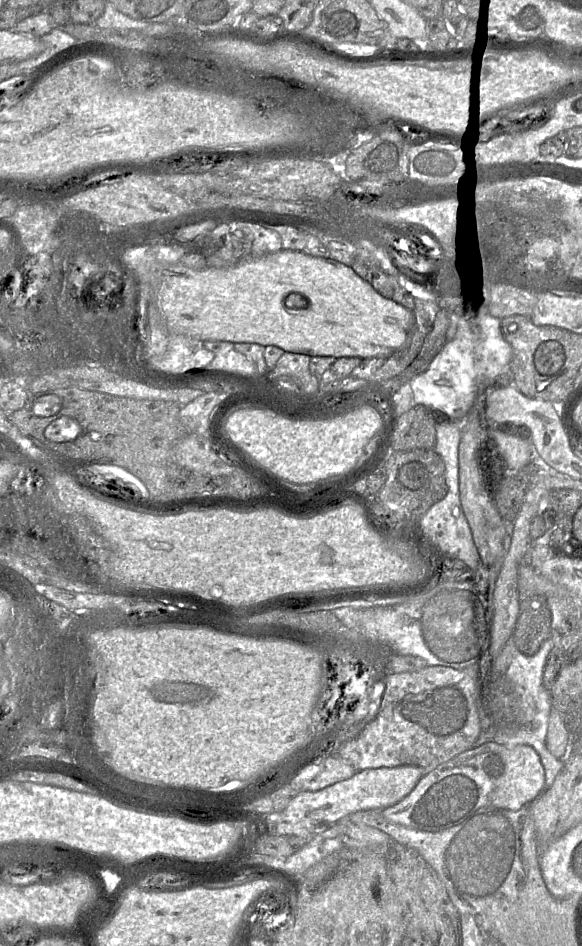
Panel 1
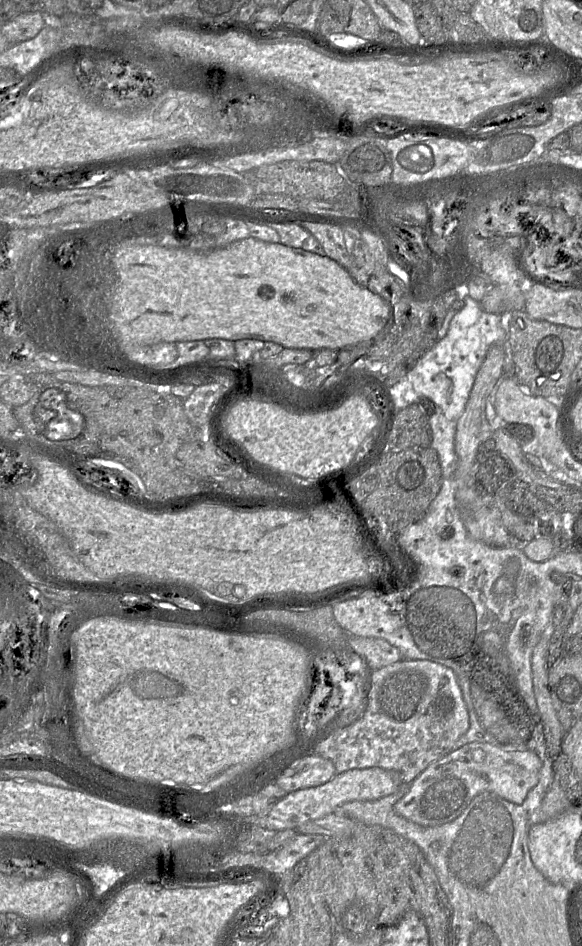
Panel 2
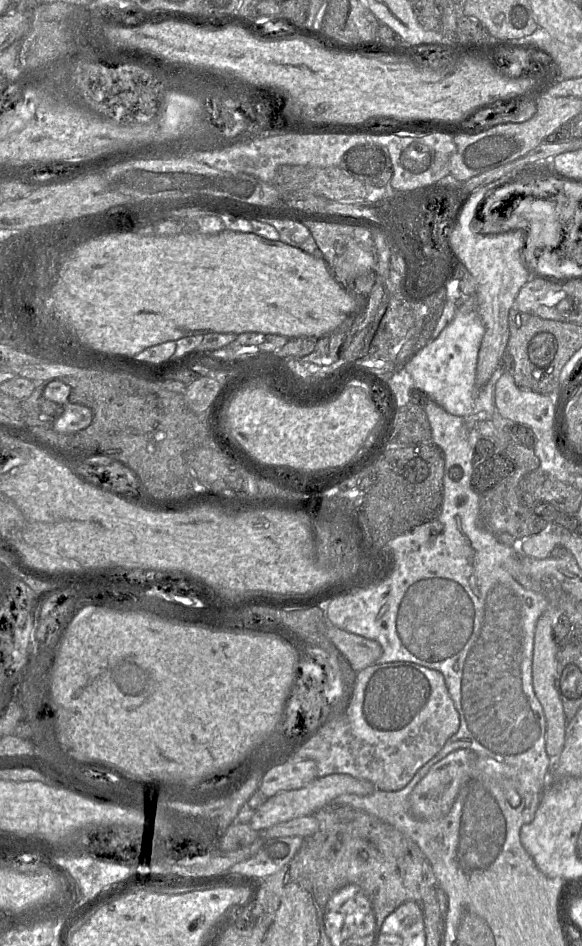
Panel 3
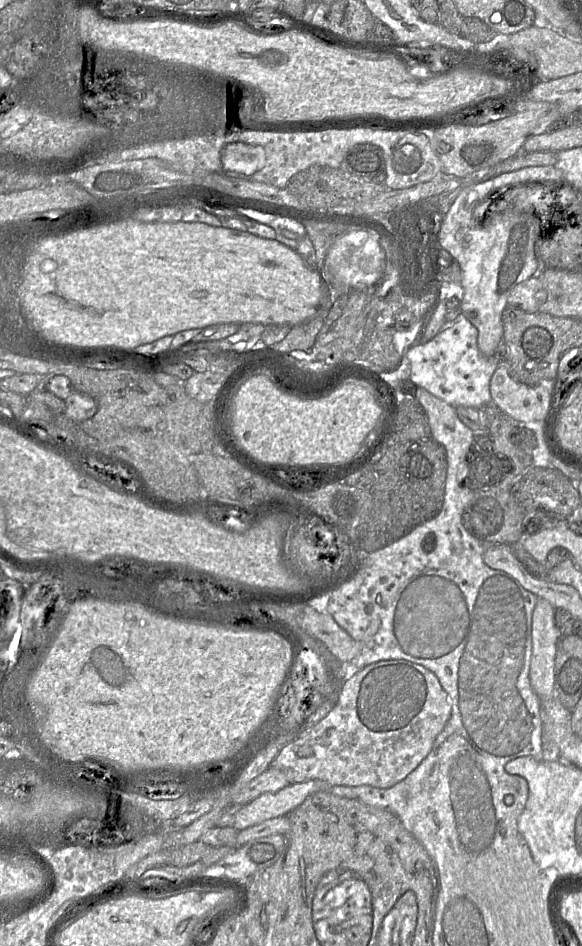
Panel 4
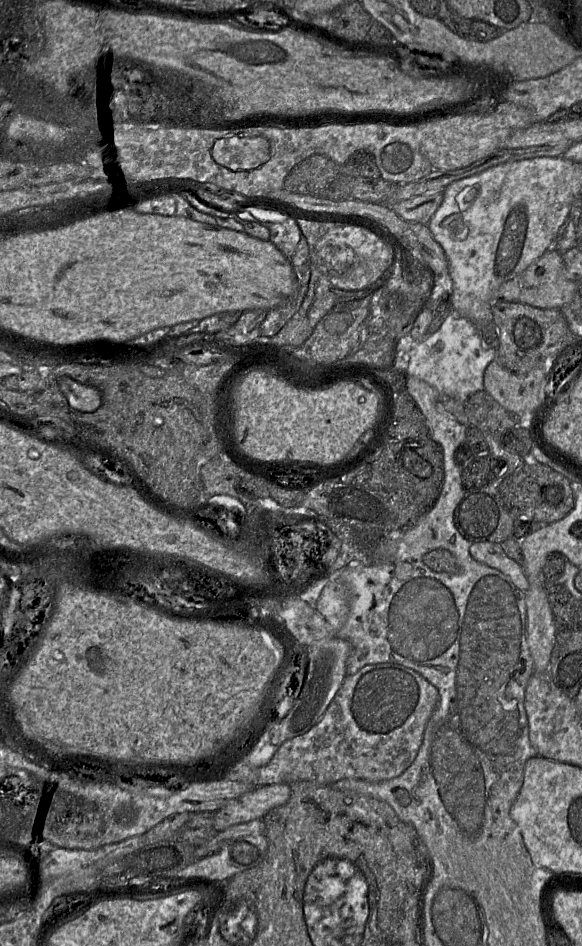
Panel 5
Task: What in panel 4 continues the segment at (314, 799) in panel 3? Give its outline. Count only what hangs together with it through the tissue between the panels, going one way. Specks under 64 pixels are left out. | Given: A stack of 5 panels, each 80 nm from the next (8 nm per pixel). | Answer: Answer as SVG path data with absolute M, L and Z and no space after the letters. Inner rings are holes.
M307 780L290 783L276 792L263 793L237 812L232 827L241 831L268 819L287 816L308 796L330 790L330 787L325 781Z

